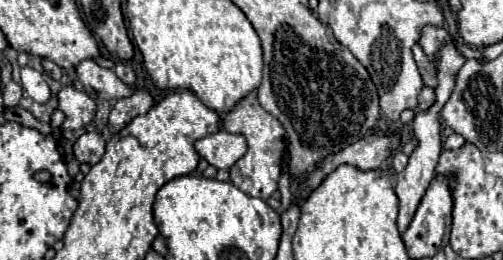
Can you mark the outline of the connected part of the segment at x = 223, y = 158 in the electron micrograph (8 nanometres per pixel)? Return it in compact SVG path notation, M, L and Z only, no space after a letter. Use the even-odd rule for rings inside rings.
M220 130L196 142L196 150L204 160L208 160L216 168L228 170L244 152L248 150L246 138L242 134L230 134Z

